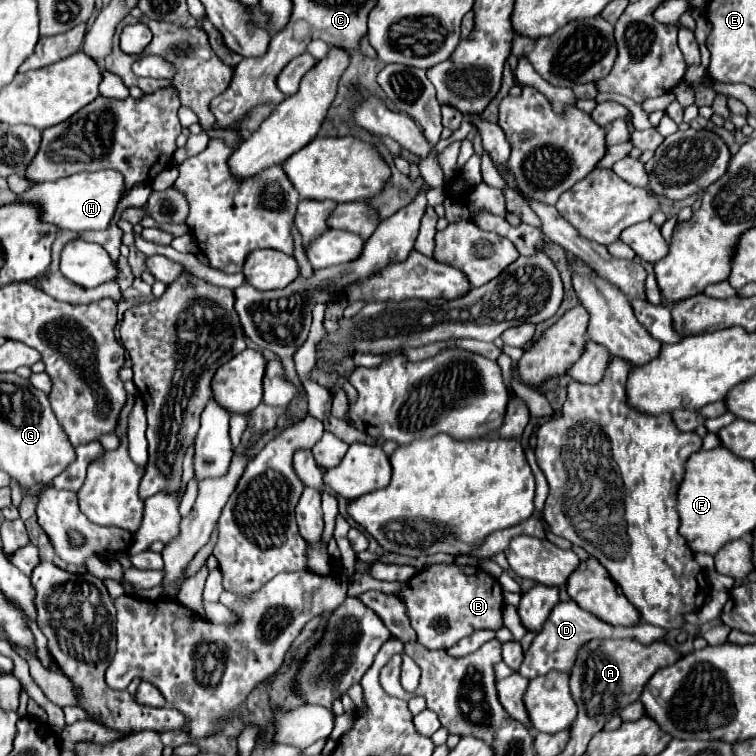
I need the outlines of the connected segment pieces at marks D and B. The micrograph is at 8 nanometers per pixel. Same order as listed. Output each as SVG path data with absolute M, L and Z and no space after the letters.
M560 601L550 617L546 619L544 627L536 633L534 641L530 643L526 655L524 655L524 661L520 665L520 675L526 677L526 679L534 679L538 675L546 675L548 671L552 669L558 669L558 671L570 671L572 669L572 663L576 659L576 651L590 639L608 639L608 637L632 637L632 639L638 639L642 641L644 645L652 643L652 641L658 641L664 637L664 629L660 627L654 627L654 625L648 625L648 623L638 623L634 627L614 627L614 625L608 625L600 619L596 619L592 613L580 609L574 601Z
M356 561L354 573L348 585L348 595L358 597L364 591L382 591L398 593L406 603L412 627L418 635L418 643L428 649L448 649L458 643L462 637L470 635L476 629L500 629L502 627L502 589L500 583L492 579L480 567L470 565L432 565L416 573L406 583L386 583L370 575L370 565L366 561Z

